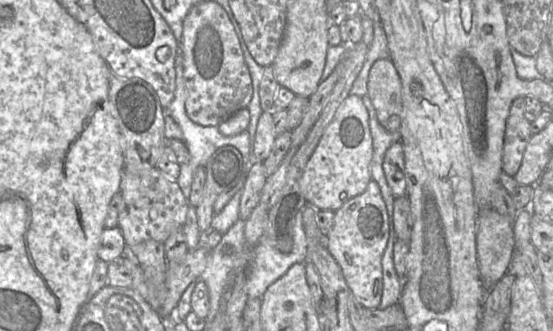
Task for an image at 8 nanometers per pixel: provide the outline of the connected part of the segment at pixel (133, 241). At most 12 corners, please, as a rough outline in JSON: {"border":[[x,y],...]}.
{"border":[[158,168],[123,172],[118,228],[128,248],[165,242],[188,201]]}

